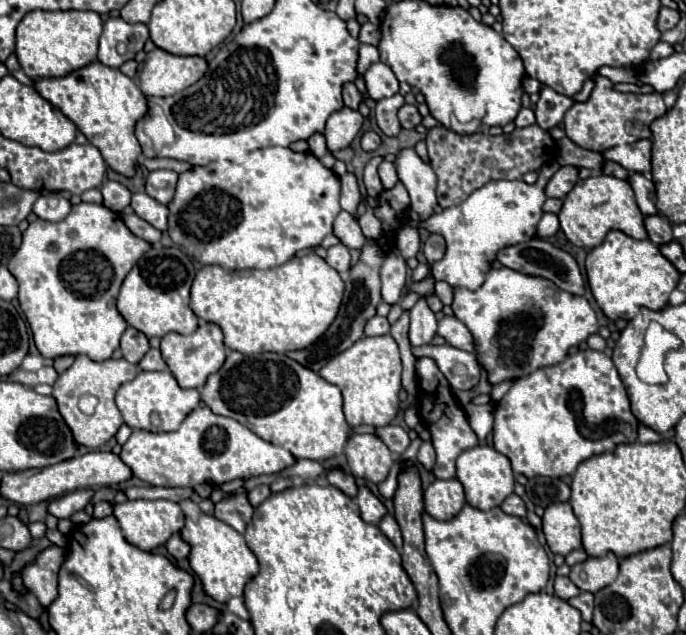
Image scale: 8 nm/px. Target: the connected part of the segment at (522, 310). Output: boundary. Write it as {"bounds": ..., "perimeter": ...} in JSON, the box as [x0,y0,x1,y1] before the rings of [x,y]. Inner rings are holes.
{"bounds":[455,268,599,382],"perimeter":[[[493,268],[479,290],[455,288],[455,316],[471,330],[477,360],[487,368],[489,382],[517,380],[541,366],[565,360],[571,346],[581,344],[599,330],[593,308],[583,296],[555,288],[545,278],[527,276],[511,268]]]}

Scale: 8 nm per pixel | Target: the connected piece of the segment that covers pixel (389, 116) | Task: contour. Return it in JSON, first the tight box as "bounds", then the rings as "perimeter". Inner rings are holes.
{"bounds":[375,94,405,136],"perimeter":[[[395,94],[391,98],[377,102],[375,118],[377,118],[377,126],[381,128],[381,132],[385,136],[397,136],[399,134],[401,126],[399,126],[399,120],[397,120],[397,112],[403,104],[405,104],[405,98],[401,94]]]}

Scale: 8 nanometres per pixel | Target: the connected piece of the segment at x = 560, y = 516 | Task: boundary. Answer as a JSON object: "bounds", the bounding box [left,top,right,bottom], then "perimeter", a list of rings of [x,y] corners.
{"bounds":[543,502,581,556],"perimeter":[[[555,502],[545,508],[543,532],[553,554],[567,556],[581,548],[581,526],[569,502]]]}

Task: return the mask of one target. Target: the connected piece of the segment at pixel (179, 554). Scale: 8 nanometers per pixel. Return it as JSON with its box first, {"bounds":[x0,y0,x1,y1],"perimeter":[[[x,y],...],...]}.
{"bounds":[167,534,191,560],"perimeter":[[[175,534],[175,536],[171,536],[171,540],[167,542],[167,550],[169,550],[171,556],[175,556],[177,560],[181,560],[181,558],[189,556],[191,546],[181,538],[181,534]]]}

